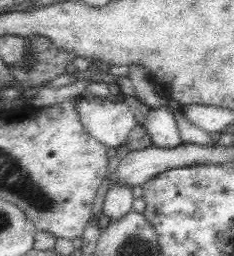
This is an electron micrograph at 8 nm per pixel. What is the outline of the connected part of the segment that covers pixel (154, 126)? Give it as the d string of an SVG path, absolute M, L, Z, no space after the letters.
M165 104L151 109L143 125L149 132L153 147L173 149L181 145L174 109L171 106Z

